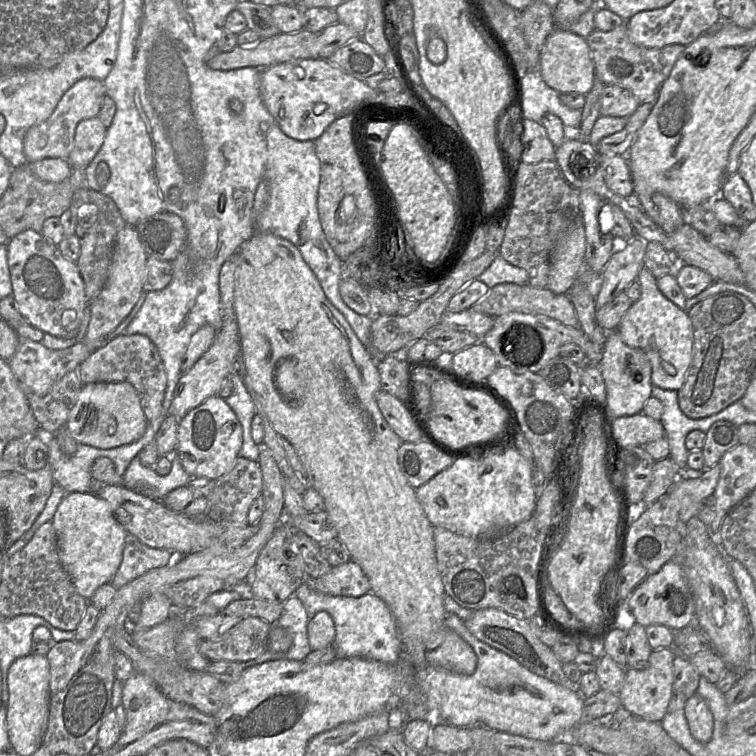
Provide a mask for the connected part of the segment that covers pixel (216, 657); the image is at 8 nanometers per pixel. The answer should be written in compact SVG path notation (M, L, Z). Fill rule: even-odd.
M248 617L238 622L216 640L202 640L200 653L210 661L246 662L268 649L271 624L259 617Z

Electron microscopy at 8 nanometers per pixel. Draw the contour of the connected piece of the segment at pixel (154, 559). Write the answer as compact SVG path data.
M128 533L125 537L121 564L111 579L111 585L116 590L120 589L147 571L171 564L174 560L173 552L151 548Z

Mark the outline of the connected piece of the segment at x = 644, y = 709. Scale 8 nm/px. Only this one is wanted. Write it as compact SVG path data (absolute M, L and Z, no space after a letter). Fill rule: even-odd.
M673 648L652 650L648 666L642 670L626 668L623 687L619 693L622 710L619 713L631 713L650 722L661 722L668 712L673 694L673 661L676 652Z

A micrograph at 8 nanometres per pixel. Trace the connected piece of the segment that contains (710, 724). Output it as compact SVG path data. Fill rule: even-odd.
M696 692L686 700L683 710L691 735L699 742L709 742L713 735L714 719L706 701Z

